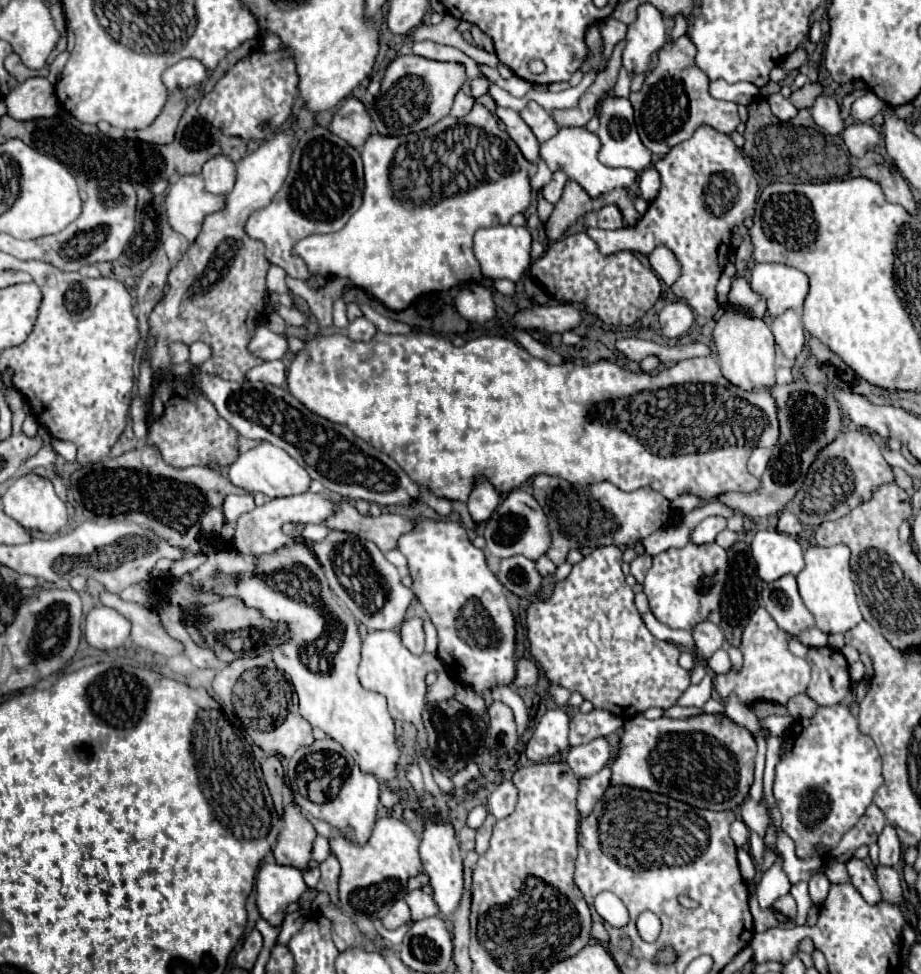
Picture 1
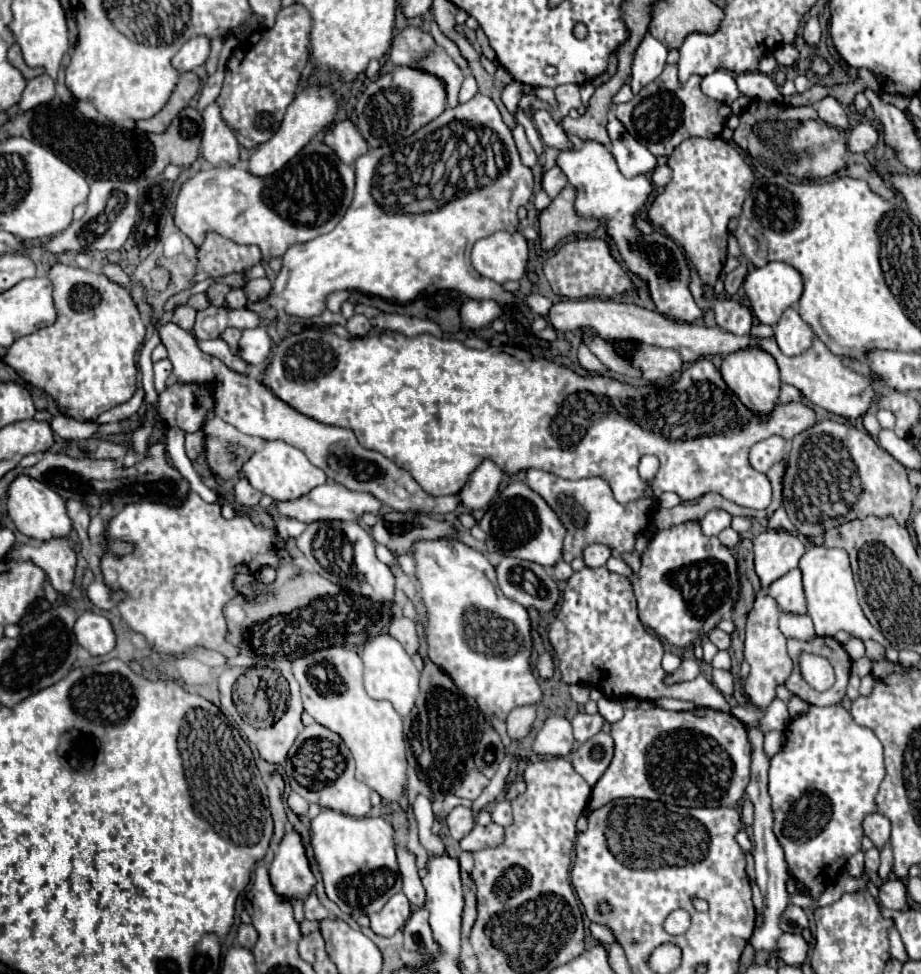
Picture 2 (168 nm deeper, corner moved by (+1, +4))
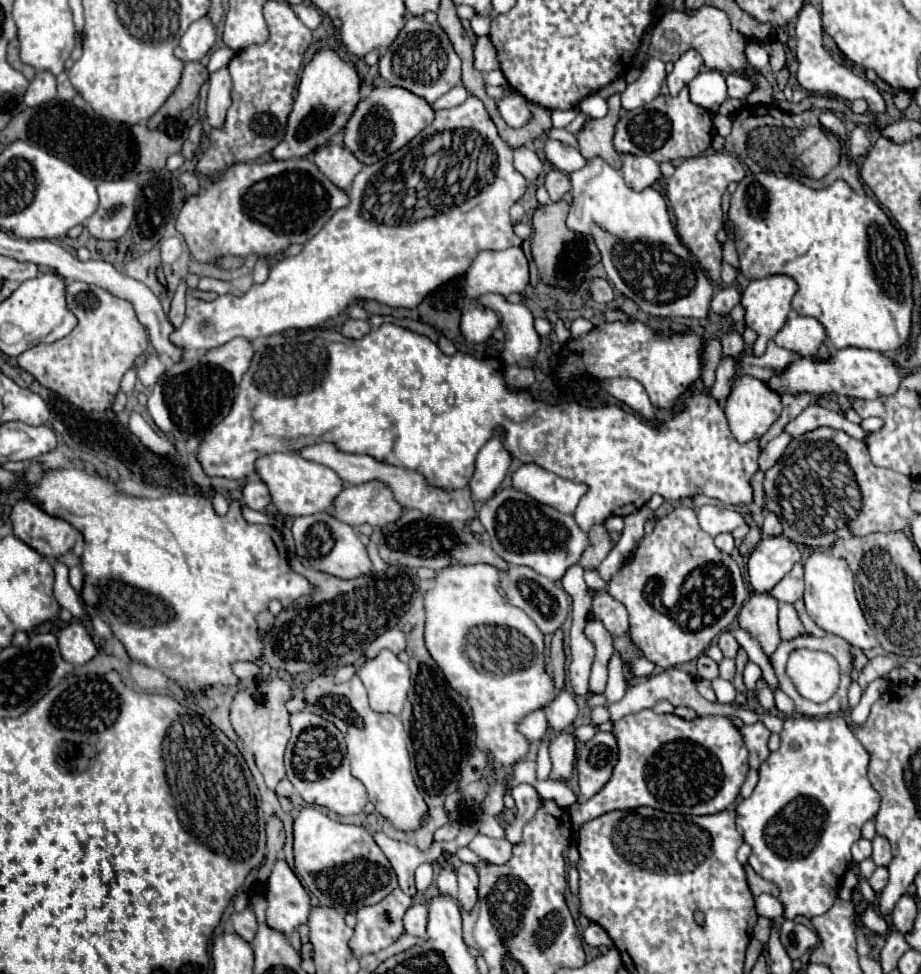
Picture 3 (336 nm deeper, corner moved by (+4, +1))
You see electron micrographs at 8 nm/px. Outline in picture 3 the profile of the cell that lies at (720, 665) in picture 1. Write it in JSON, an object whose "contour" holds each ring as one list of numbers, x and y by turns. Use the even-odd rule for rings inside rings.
{"contour":[[723,659,719,663,719,673,721,673,723,679,733,681,733,677,735,677,735,659]]}

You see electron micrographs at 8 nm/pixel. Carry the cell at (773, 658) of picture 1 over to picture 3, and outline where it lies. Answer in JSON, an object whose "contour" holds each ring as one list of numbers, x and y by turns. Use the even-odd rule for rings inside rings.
{"contour":[[753,593,739,611,739,625,761,643,767,655,771,655,781,643,777,629,777,599,769,593]]}

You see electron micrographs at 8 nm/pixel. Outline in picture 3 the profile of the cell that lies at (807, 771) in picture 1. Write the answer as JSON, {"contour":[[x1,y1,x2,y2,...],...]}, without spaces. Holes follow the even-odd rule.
{"contour":[[791,715,791,717,785,719,783,731,781,731,781,747,775,753,771,753,767,757,767,761,761,763,761,767,759,767,759,781,757,781,753,793,747,799,743,799,743,801,737,803,737,829,743,835,743,839,753,847,753,853,749,857,749,863,755,869,757,875,761,875,763,879,769,879,779,889,777,899,783,903,783,917,785,919,795,919,797,915,803,915,803,917,811,919,811,917,823,915,835,903,839,883,841,883,845,871,853,863,853,859,851,859,851,845,861,837,861,833,857,833,857,831,861,831,863,823,869,821,869,819,873,819,877,815,877,811,879,811,879,793,871,787,871,783,867,779,867,765,869,765,867,751,863,749,863,745,853,735,851,727,845,723,845,719,841,715,827,715,827,717]]}

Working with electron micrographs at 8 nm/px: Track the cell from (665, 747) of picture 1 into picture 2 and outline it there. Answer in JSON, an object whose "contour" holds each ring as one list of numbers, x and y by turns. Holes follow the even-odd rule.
{"contour":[[658,706,648,710,624,710,622,720,612,724,614,758,602,778,594,784,588,810,592,812,614,798,648,798,676,806,736,806,750,780,750,740,746,726,732,714,712,708,694,708,688,712,670,712]]}

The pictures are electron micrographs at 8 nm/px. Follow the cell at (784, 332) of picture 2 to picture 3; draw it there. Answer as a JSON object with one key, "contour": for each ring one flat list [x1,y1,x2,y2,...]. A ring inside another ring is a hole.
{"contour":[[791,313,787,325,777,333,775,343,787,351,797,353,799,357,811,357,819,351,825,339,825,327,817,319]]}

